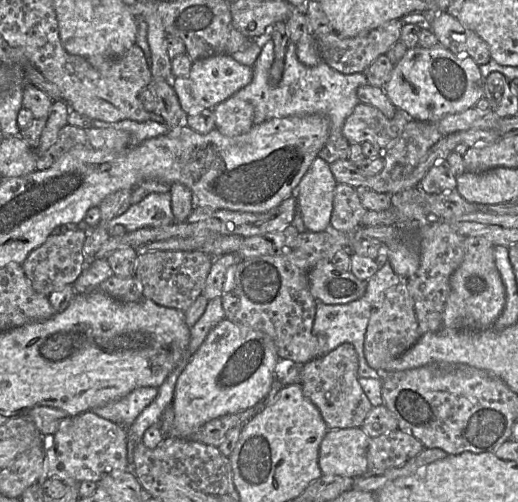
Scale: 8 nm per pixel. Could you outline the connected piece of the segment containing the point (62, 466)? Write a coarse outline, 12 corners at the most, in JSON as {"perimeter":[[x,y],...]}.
{"perimeter":[[86,411],[44,436],[47,475],[129,469],[128,429]]}

